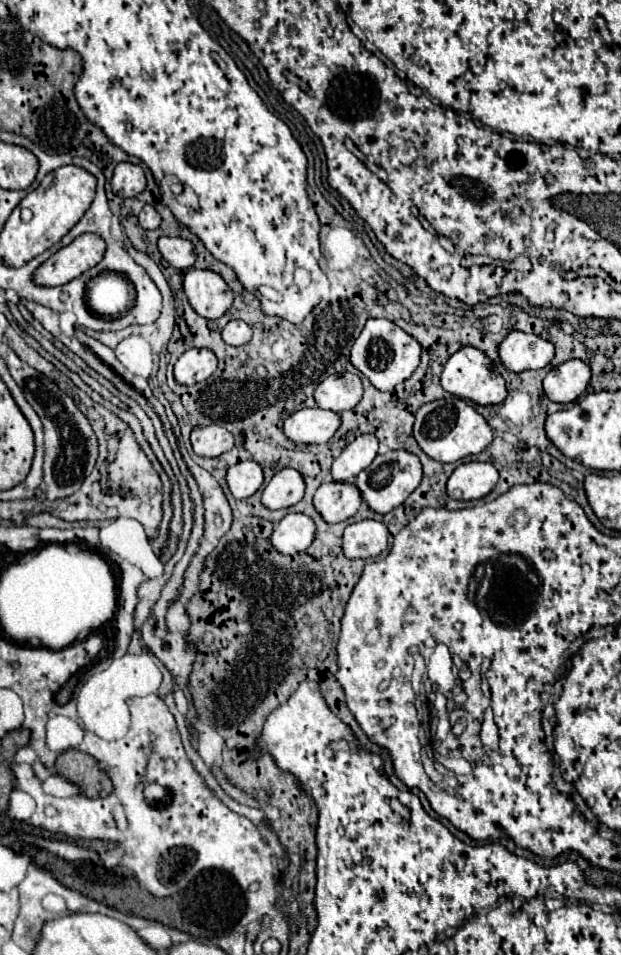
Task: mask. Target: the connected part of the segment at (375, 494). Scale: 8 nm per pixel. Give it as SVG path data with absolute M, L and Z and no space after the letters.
M388 450L386 454L376 456L374 462L356 476L356 486L360 488L366 504L380 514L386 514L400 506L420 486L420 482L422 482L422 462L408 450Z

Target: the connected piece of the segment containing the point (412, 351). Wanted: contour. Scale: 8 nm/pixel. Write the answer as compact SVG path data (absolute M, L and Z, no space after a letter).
M370 318L364 326L364 330L360 332L358 340L352 346L352 354L350 354L350 362L354 364L356 370L360 370L378 390L392 390L396 384L404 382L406 378L412 376L412 372L418 368L420 364L420 354L422 354L422 346L420 342L404 332L400 326L396 326L394 322L386 320L386 318Z

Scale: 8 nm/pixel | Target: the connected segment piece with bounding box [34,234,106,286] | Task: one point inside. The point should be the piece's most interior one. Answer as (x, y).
(87, 250)

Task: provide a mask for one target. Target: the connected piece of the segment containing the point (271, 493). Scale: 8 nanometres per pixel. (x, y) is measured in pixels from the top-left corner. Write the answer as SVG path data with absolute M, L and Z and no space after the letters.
M284 468L274 474L270 484L262 492L262 502L270 510L278 508L290 508L304 496L306 482L302 474L294 468Z

